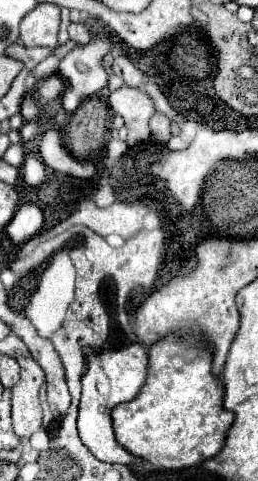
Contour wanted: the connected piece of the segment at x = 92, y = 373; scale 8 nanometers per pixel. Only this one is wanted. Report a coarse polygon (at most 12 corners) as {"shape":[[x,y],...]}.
{"shape":[[85,347],[79,437],[97,459],[135,465],[115,441],[111,409],[131,401],[147,351]]}

